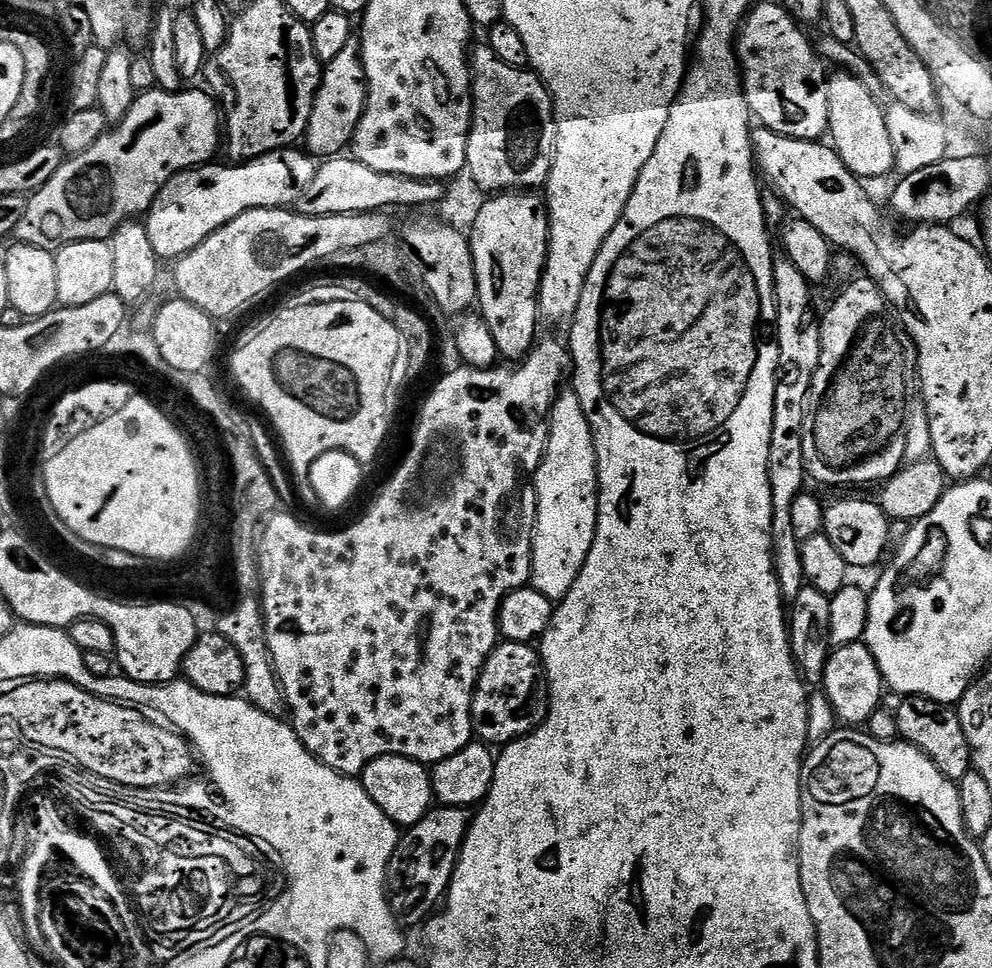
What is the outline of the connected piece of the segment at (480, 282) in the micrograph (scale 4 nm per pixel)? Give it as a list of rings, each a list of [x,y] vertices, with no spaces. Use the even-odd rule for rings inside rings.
[[[527,191],[506,192],[485,199],[470,235],[477,280],[478,315],[489,327],[494,346],[505,361],[518,362],[537,343],[540,277],[548,253],[546,204]]]

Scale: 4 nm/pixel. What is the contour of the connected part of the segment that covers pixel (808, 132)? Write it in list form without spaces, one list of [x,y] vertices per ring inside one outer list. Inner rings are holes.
[[[757,3],[744,18],[744,23],[738,29],[736,43],[736,58],[740,61],[740,75],[744,85],[744,97],[748,103],[748,111],[753,117],[760,119],[759,123],[783,136],[795,140],[819,141],[828,130],[828,103],[826,102],[825,65],[816,54],[813,41],[797,21],[793,20],[783,3]]]

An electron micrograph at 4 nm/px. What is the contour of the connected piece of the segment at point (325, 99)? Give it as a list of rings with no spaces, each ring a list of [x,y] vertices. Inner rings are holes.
[[[353,39],[346,42],[346,50],[340,51],[334,62],[323,65],[320,88],[316,91],[314,106],[310,110],[307,151],[316,158],[341,155],[351,145],[367,97],[368,85],[364,83],[364,67],[360,65],[360,45]]]

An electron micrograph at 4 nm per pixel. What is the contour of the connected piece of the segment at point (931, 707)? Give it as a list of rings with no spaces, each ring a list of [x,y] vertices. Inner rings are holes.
[[[905,696],[899,702],[894,715],[903,743],[913,744],[928,755],[947,780],[959,782],[967,772],[973,771],[972,751],[955,707],[939,704],[925,696]]]

